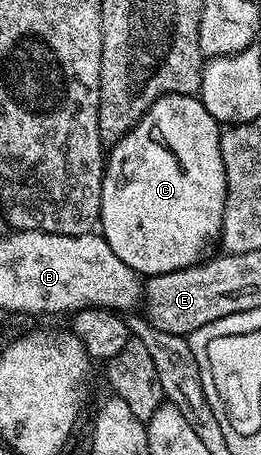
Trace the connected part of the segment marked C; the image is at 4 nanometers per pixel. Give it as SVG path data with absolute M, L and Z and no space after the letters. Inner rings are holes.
M166 94L141 120L110 147L103 167L99 226L103 238L117 252L117 260L140 276L154 276L198 266L222 239L227 181L221 160L220 123L193 94Z

